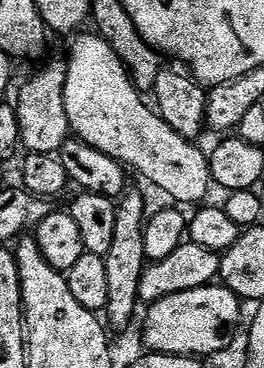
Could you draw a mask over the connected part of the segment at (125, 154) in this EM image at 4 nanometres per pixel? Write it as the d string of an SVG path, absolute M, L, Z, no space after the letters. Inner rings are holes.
M82 35L71 39L75 40L70 44L70 60L65 61L64 102L71 133L127 169L138 168L144 179L151 180L160 191L174 199L171 201L182 206L201 205L212 189L207 153L202 153L195 141L176 134L149 103L146 105L142 101L143 93L135 88L122 59L103 36Z

